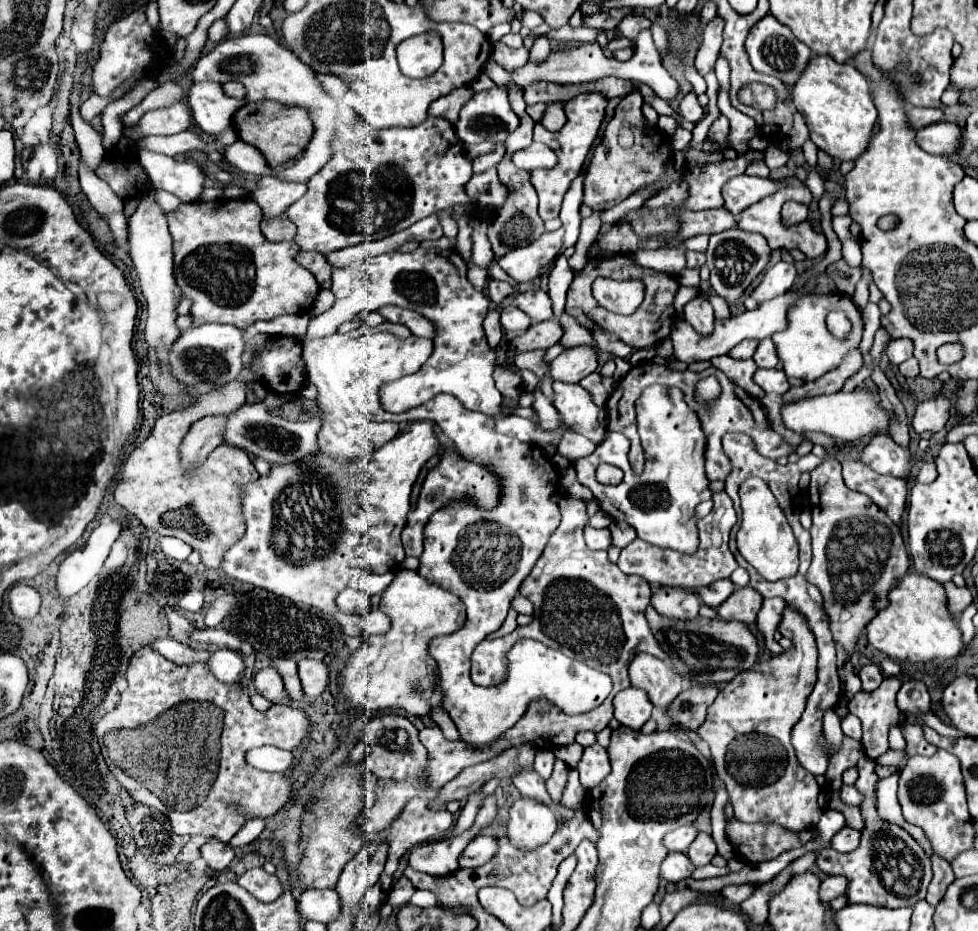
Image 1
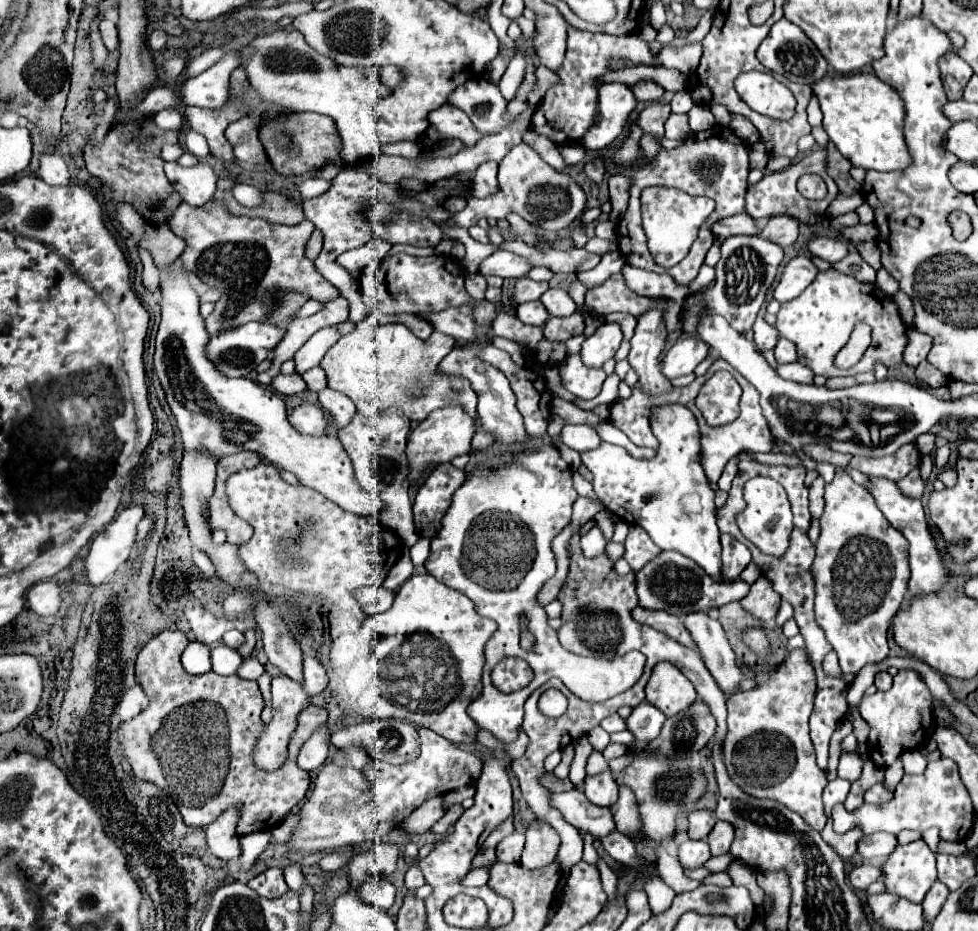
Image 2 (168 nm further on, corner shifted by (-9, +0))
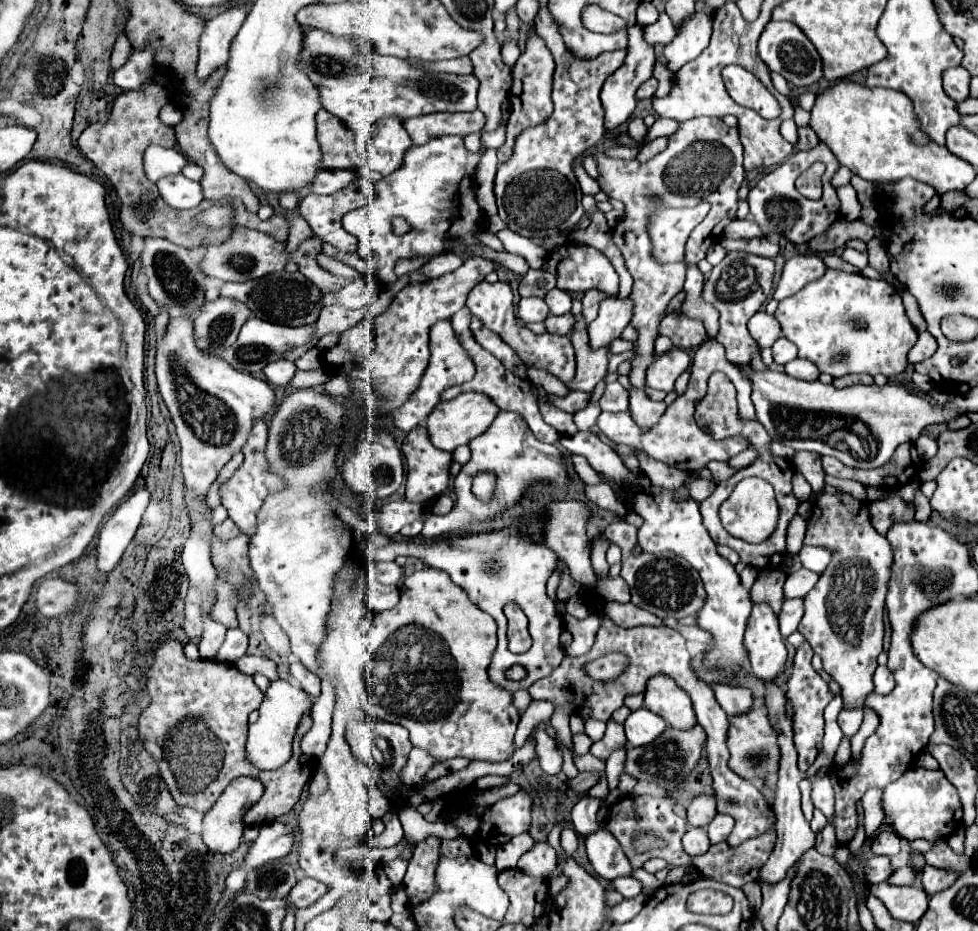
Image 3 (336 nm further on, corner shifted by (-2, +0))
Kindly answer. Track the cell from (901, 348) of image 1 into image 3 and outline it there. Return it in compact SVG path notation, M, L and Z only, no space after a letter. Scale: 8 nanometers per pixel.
M923 331L923 333L919 333L917 343L911 347L911 351L909 351L907 359L909 359L909 363L913 363L913 365L915 365L915 363L919 363L919 361L923 361L923 359L931 357L931 355L935 353L935 349L937 349L937 341L933 339L933 335L931 335L931 333Z

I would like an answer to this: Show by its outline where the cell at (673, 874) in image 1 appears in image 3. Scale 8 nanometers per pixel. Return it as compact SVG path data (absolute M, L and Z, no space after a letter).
M691 827L691 829L683 835L683 849L685 849L687 855L691 855L691 857L707 853L707 849L709 849L707 829L705 829L705 827Z

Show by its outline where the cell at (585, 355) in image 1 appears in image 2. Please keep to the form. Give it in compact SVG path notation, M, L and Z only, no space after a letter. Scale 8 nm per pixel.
M602 323L596 333L582 343L582 361L588 367L602 367L604 361L612 359L622 343L622 329L618 323Z

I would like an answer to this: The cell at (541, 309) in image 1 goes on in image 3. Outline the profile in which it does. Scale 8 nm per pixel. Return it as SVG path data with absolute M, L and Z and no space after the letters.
M555 287L545 295L545 303L549 305L553 315L563 315L563 313L569 313L569 309L571 309L571 295L567 291Z

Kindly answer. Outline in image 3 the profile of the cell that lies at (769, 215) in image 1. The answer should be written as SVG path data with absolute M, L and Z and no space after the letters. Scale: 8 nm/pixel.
M845 247L845 249L843 249L841 259L847 261L847 263L851 263L851 265L855 265L855 267L859 267L859 269L867 267L867 253L861 253L861 251L851 249L851 247Z

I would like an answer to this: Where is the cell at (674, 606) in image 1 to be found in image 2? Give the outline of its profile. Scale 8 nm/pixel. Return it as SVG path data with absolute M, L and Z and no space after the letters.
M706 611L690 613L682 617L682 621L686 629L690 631L694 645L698 647L700 655L704 657L706 667L712 673L712 677L716 679L718 687L724 691L726 697L734 695L738 691L740 681L744 679L744 673L736 665L736 657L728 641L722 641L726 639L722 625L718 621L712 621L706 615Z

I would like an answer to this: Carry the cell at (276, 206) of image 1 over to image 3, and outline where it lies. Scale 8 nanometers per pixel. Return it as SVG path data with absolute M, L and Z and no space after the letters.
M349 169L319 171L319 175L315 175L309 191L317 193L317 195L329 195L329 193L335 193L335 191L347 187L353 179L355 179L355 171L349 171Z

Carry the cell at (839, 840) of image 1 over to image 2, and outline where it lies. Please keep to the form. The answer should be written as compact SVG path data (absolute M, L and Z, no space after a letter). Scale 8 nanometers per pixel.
M874 833L874 835L864 835L858 843L858 853L864 859L874 859L874 857L888 857L898 845L896 835L892 833Z

